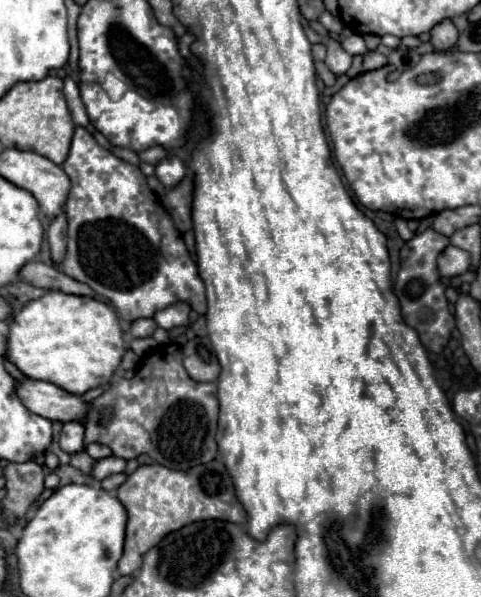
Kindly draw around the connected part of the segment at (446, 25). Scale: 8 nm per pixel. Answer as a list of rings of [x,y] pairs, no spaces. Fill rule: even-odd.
[[[445,19],[431,29],[431,43],[437,51],[449,51],[455,45],[457,37],[459,37],[459,31],[451,23],[451,19]]]

